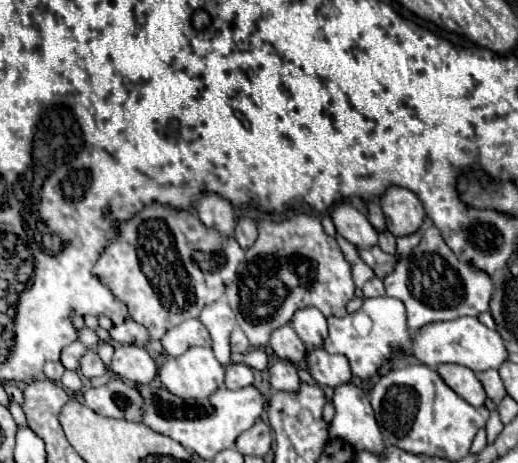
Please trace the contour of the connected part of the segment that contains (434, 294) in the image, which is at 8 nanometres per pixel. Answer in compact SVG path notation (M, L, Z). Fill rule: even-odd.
M428 226L420 244L412 254L400 260L392 274L384 278L386 294L398 298L406 306L408 330L414 334L424 324L454 320L460 316L480 316L488 310L492 298L492 280L486 272L478 272L468 264L458 262L454 252L442 240L442 234L436 226Z

